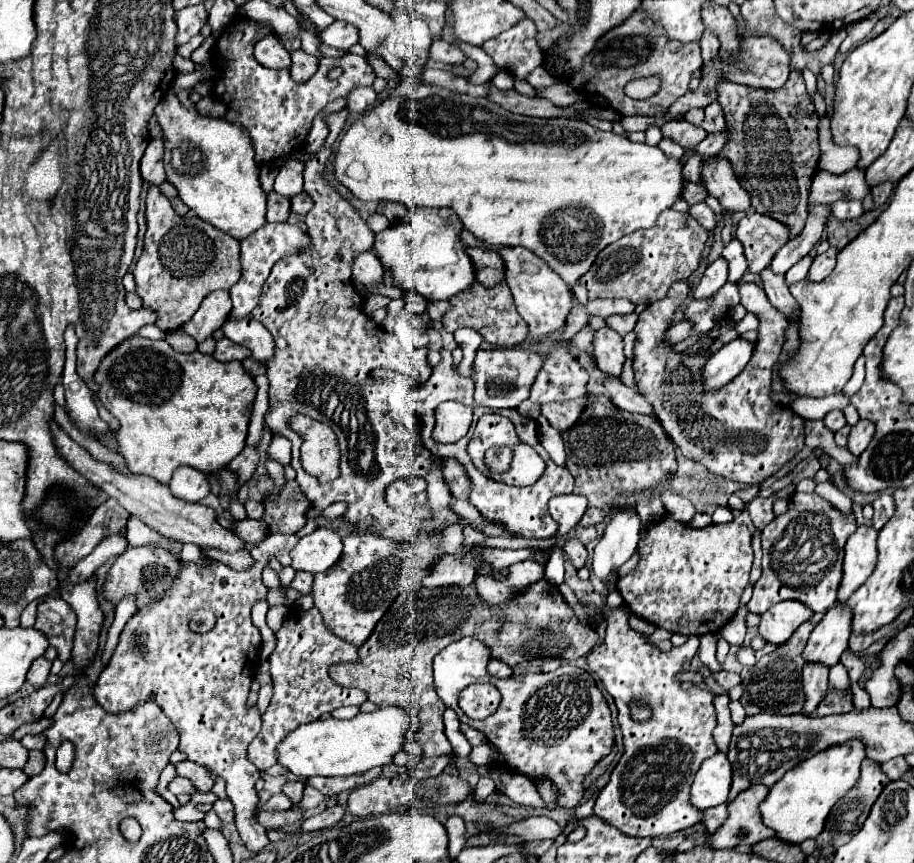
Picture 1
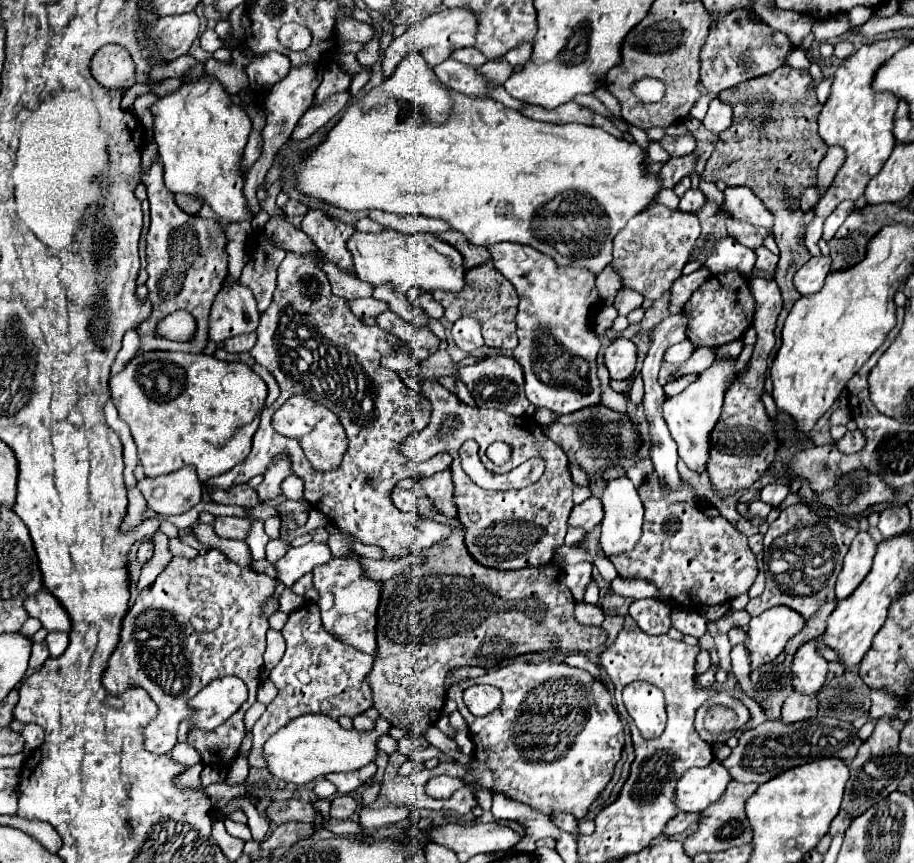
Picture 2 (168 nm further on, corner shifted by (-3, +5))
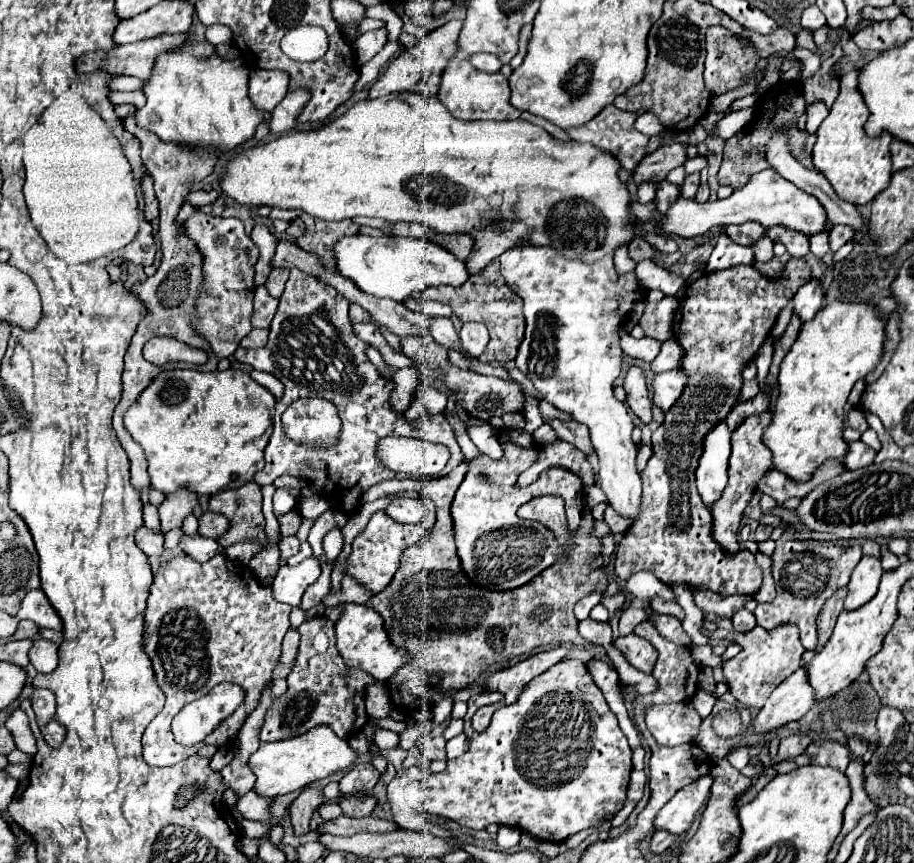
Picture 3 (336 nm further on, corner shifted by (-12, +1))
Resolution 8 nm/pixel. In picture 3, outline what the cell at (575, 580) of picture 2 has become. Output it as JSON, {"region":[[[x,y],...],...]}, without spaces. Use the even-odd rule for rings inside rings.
{"region":[[[590,592],[590,596],[584,596],[582,600],[578,600],[578,604],[576,604],[576,608],[574,608],[576,618],[578,618],[578,620],[588,618],[590,610],[592,610],[600,600],[602,600],[602,594],[600,594],[600,592]]]}

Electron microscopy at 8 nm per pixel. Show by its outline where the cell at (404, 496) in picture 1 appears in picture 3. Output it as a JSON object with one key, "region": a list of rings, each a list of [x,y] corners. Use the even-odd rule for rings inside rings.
{"region":[[[396,498],[386,512],[404,524],[418,524],[424,516],[426,516],[426,506],[422,502],[422,498]]]}

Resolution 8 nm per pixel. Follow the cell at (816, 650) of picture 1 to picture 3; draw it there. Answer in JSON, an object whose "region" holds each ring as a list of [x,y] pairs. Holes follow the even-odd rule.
{"region":[[[802,666],[770,694],[754,720],[754,730],[768,732],[790,720],[800,720],[814,704],[814,688],[810,688],[810,682],[806,680],[806,666]]]}

